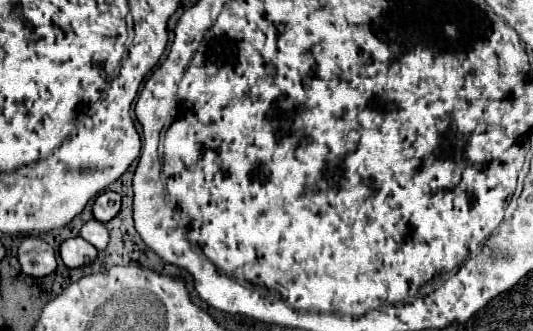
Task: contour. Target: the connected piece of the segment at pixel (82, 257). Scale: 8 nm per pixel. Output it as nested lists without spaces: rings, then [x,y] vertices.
[[[81,236],[65,240],[59,248],[59,256],[67,268],[81,268],[85,264],[91,264],[97,256],[97,250],[85,242]]]

